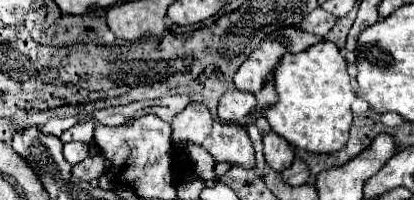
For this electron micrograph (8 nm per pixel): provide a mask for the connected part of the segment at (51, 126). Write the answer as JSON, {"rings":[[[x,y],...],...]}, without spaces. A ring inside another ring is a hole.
{"rings":[[[65,117],[65,119],[49,119],[45,125],[41,125],[43,133],[45,135],[55,135],[55,137],[61,137],[63,131],[67,131],[69,127],[77,125],[79,123],[79,117]]]}

